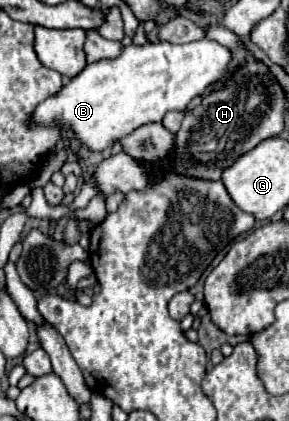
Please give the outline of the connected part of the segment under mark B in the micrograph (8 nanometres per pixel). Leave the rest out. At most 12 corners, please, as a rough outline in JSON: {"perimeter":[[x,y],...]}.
{"perimeter":[[208,38],[88,64],[28,126],[102,152],[226,74]]}

